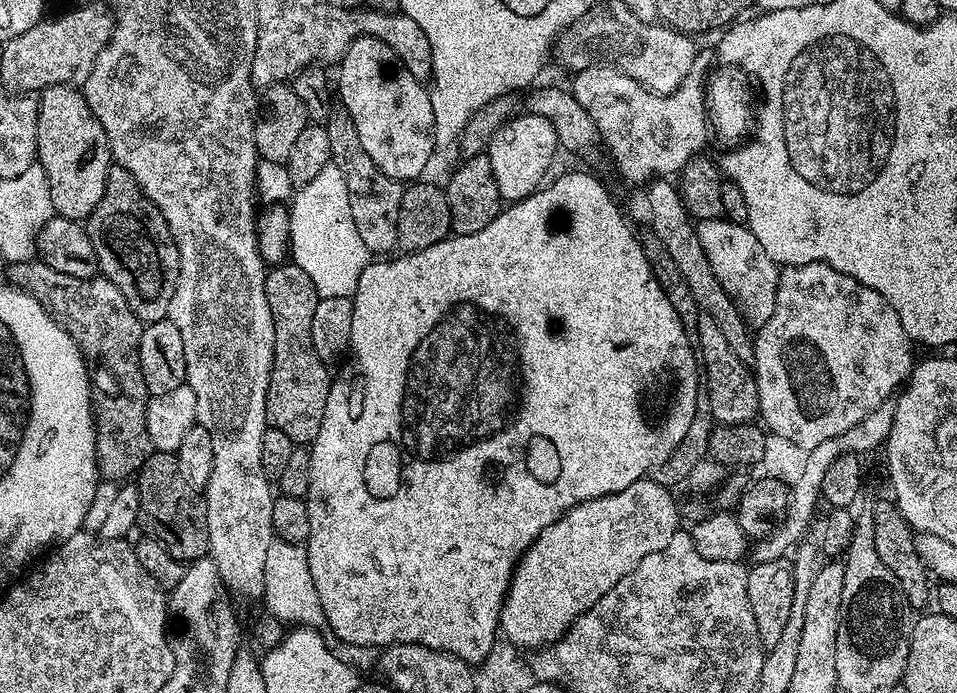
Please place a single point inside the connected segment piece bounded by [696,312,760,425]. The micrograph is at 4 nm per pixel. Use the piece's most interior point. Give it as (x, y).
(731, 386)

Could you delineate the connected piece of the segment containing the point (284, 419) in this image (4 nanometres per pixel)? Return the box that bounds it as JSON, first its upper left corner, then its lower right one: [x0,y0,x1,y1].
[264,262,332,446]

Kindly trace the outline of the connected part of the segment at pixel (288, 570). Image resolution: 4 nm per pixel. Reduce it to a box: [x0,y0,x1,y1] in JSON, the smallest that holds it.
[262,539,327,629]

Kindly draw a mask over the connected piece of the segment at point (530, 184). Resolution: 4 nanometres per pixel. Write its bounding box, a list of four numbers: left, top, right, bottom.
[486,114,558,201]

